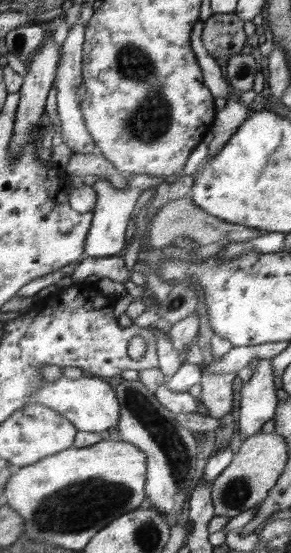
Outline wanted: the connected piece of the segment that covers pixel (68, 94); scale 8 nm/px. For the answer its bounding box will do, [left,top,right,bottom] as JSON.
[55,18,97,154]

